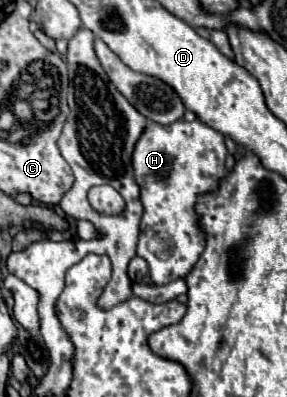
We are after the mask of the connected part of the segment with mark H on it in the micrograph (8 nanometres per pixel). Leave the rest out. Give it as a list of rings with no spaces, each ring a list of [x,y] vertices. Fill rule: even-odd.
[[[198,119],[192,123],[176,121],[166,127],[148,123],[146,131],[138,139],[132,155],[144,205],[138,255],[146,259],[154,285],[166,285],[186,277],[202,255],[206,235],[200,227],[196,201],[200,195],[216,191],[222,177],[218,169],[224,169],[226,155],[224,135]]]

